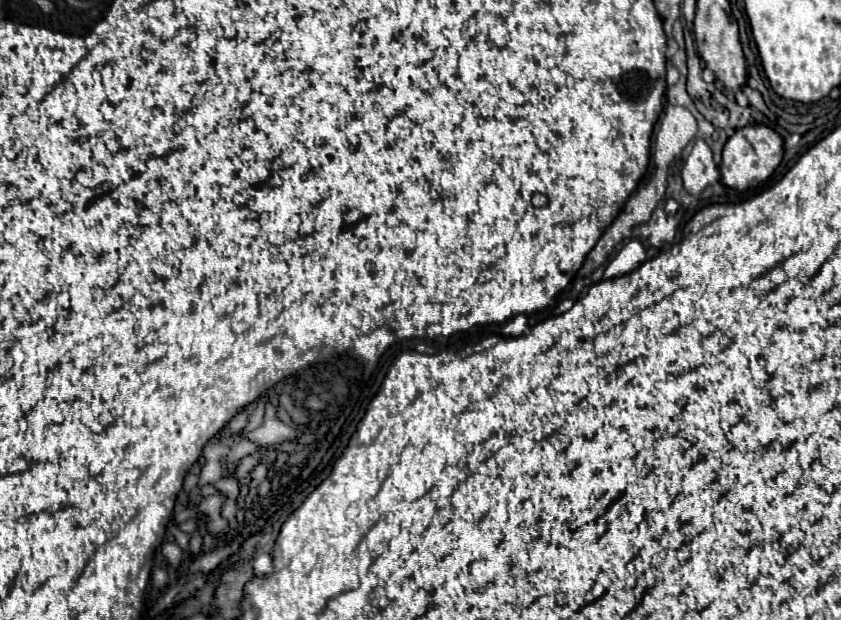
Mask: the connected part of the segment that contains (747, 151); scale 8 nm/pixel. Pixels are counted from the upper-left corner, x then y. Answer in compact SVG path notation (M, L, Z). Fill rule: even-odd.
M750 125L744 129L738 129L724 145L722 151L722 163L720 163L720 175L722 175L722 185L734 189L734 191L746 191L756 187L758 183L766 181L774 169L782 161L782 139L766 125Z

